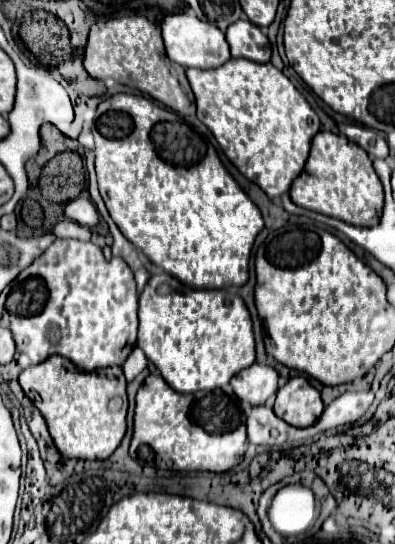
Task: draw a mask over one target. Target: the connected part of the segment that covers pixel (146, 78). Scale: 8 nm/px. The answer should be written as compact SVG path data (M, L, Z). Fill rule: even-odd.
M113 17L95 23L89 33L83 65L85 71L95 79L111 77L117 83L135 87L141 93L157 99L179 115L195 115L195 99L183 75L185 69L169 61L161 39L161 29L145 17Z

